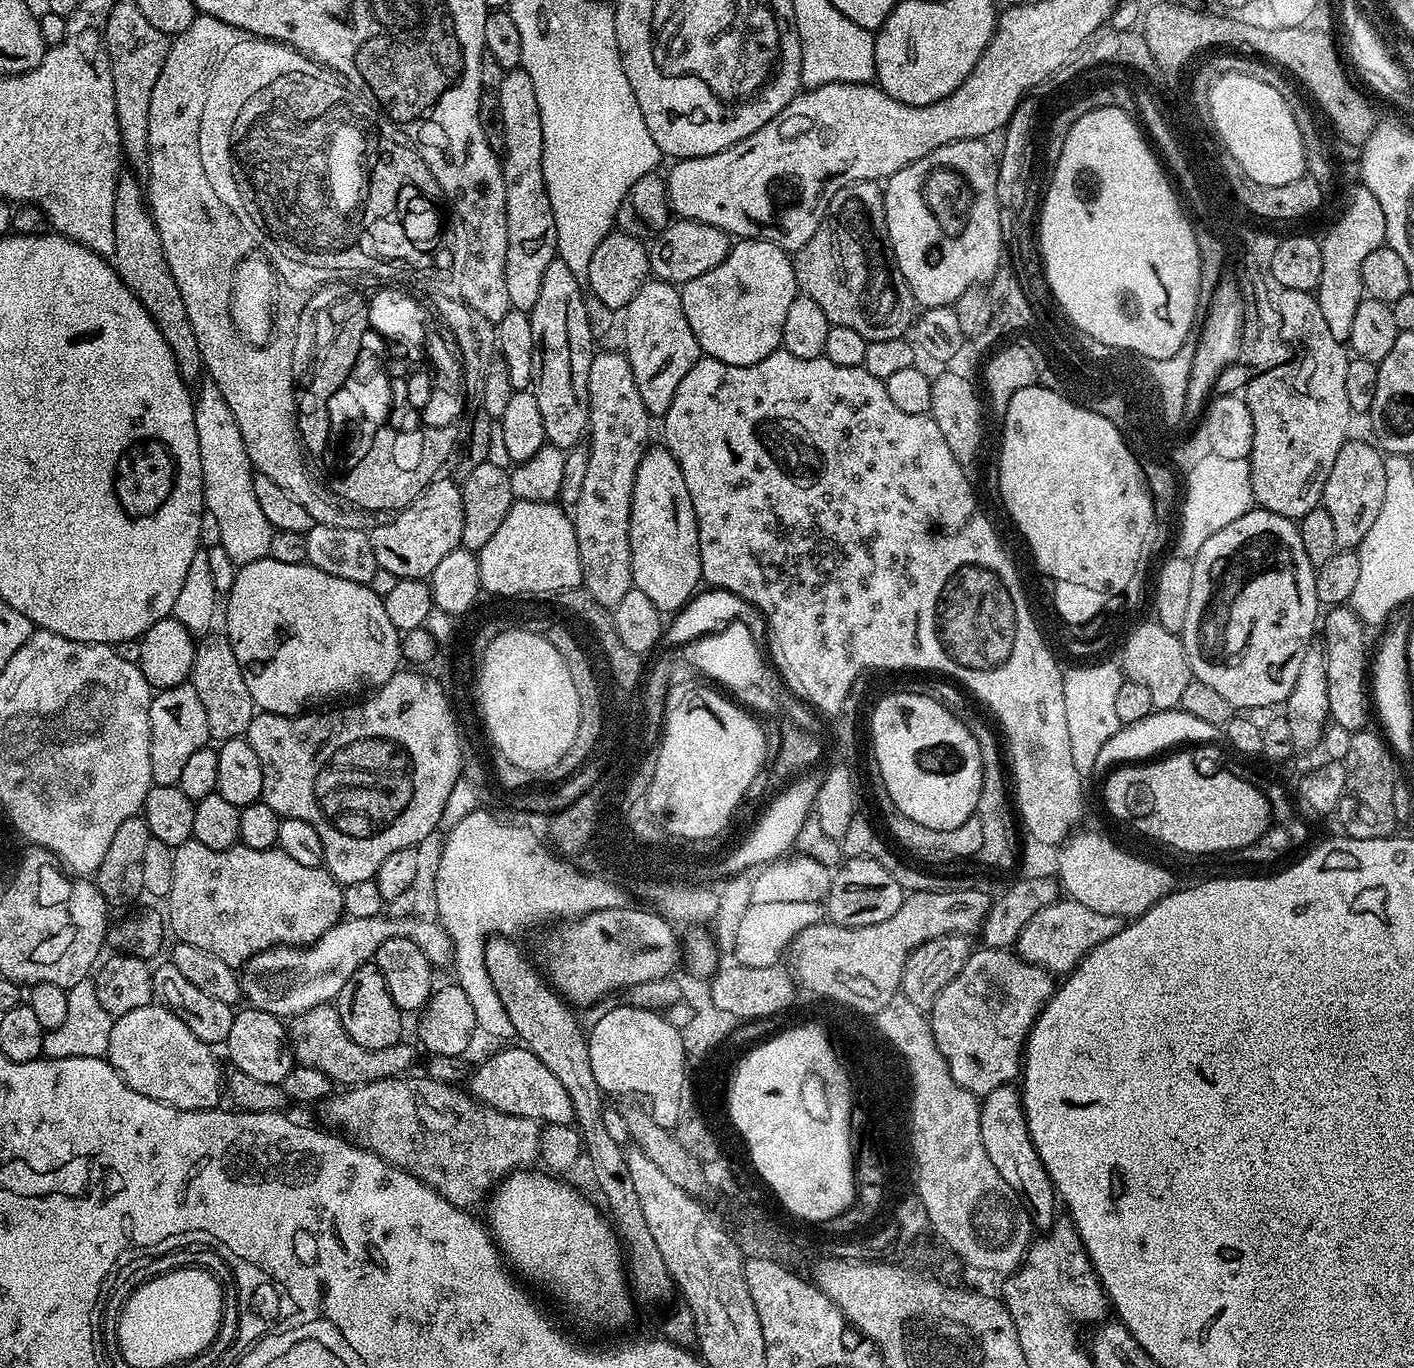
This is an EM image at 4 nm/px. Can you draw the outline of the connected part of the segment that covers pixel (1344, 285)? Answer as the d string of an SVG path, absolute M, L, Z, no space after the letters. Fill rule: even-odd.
M1366 187L1358 190L1348 200L1344 213L1332 224L1332 229L1320 240L1322 250L1322 278L1314 293L1318 306L1322 306L1322 318L1335 340L1347 342L1354 326L1354 310L1358 310L1364 296L1362 286L1362 262L1374 250L1386 244L1386 214L1374 194Z

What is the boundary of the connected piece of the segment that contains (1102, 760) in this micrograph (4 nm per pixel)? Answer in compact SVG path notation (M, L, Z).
M1156 710L1152 715L1142 718L1142 722L1134 722L1121 727L1119 732L1102 746L1098 753L1098 762L1094 762L1092 776L1106 778L1111 772L1124 770L1130 766L1144 766L1155 763L1167 763L1168 760L1180 760L1184 757L1184 740L1194 740L1201 754L1208 754L1211 748L1224 748L1226 741L1220 728L1210 726L1210 722L1202 722L1202 718L1194 718L1194 714L1186 714L1179 710Z

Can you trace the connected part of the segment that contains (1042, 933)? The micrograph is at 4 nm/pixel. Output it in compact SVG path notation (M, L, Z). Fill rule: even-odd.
M1057 898L1050 906L1035 912L1030 922L1026 922L1015 942L1014 951L1020 959L1039 964L1047 972L1067 974L1090 950L1106 942L1106 938L1114 938L1120 927L1121 917L1098 914L1098 910L1090 910L1090 906L1082 906L1082 902L1071 898Z

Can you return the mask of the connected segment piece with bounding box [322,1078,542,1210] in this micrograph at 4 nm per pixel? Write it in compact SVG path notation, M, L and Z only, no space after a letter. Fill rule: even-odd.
M412 1078L375 1080L337 1091L323 1101L324 1120L329 1124L325 1125L343 1134L351 1143L359 1144L403 1172L410 1173L426 1186L435 1188L455 1208L465 1210L475 1209L475 1204L480 1199L481 1203L512 1172L531 1169L537 1163L541 1155L542 1129L537 1121L494 1110L465 1089L464 1093L456 1084L443 1084L441 1080L427 1078L408 1079Z

